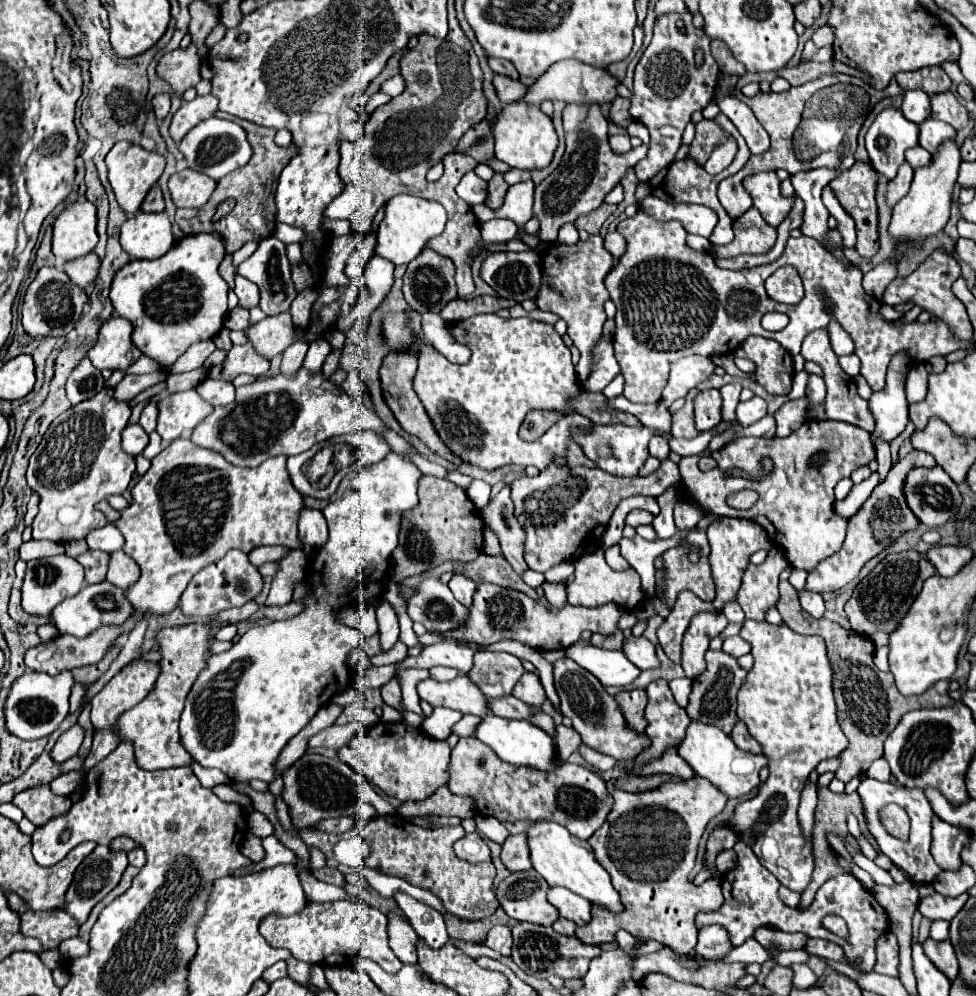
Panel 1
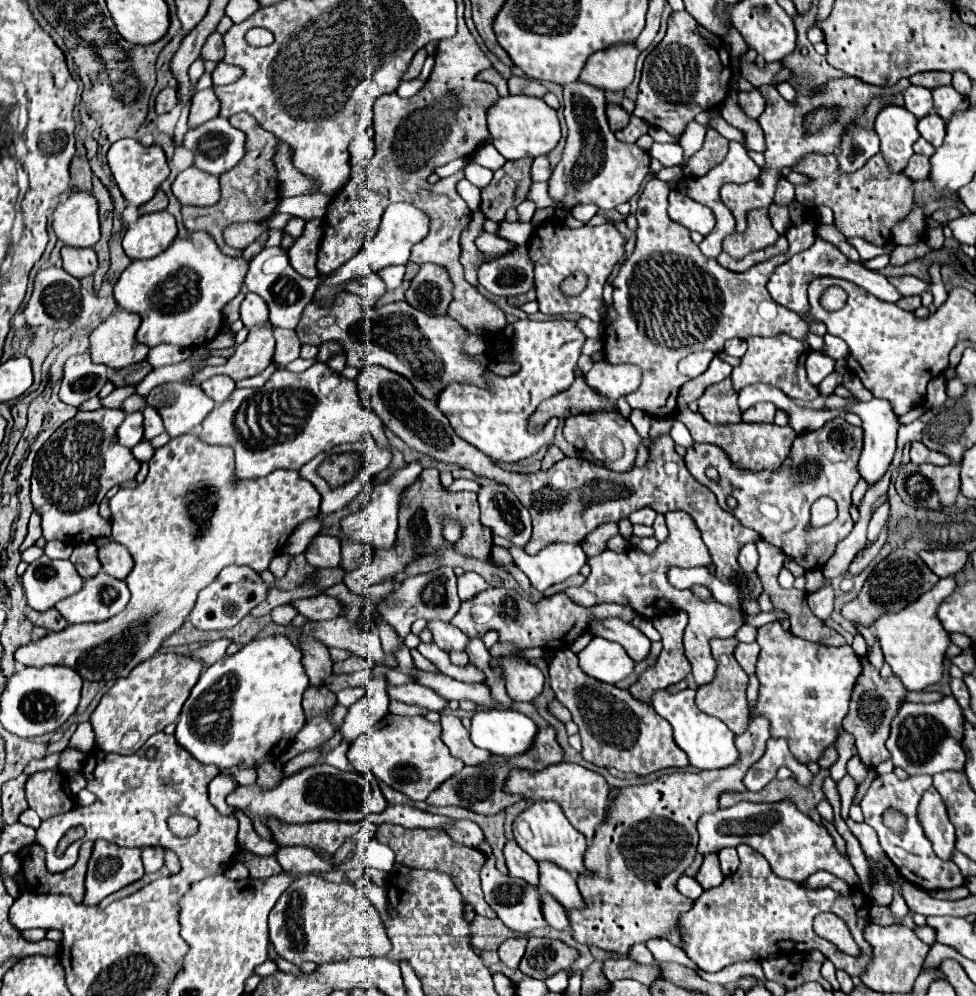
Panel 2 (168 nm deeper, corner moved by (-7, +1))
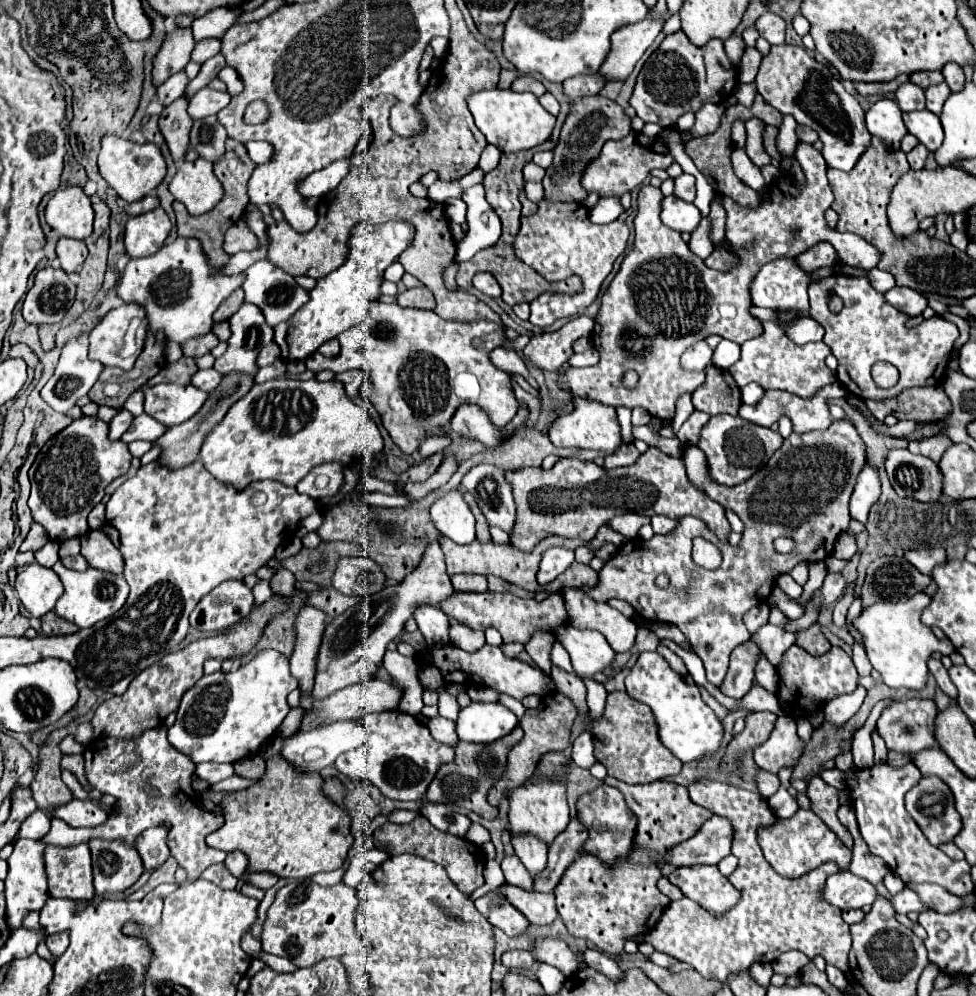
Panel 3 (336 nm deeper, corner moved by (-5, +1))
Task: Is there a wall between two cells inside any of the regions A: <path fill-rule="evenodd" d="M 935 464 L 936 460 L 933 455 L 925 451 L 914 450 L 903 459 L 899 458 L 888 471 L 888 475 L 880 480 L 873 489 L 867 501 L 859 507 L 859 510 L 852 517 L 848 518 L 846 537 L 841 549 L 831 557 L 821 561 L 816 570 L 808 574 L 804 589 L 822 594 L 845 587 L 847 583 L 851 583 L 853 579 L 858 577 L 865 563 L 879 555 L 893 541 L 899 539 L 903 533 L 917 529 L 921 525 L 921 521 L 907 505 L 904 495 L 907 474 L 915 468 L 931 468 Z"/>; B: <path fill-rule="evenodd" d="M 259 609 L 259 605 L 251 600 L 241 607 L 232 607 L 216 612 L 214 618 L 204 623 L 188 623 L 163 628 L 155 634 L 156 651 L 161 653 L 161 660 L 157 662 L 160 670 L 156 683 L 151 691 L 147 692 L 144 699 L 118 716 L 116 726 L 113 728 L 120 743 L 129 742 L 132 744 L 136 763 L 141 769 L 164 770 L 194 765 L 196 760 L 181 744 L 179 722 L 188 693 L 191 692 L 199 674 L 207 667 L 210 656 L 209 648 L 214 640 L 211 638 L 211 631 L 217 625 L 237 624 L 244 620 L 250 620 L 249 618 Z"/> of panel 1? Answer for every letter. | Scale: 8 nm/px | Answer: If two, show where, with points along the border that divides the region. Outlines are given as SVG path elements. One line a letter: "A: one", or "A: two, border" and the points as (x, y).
A: one
B: one

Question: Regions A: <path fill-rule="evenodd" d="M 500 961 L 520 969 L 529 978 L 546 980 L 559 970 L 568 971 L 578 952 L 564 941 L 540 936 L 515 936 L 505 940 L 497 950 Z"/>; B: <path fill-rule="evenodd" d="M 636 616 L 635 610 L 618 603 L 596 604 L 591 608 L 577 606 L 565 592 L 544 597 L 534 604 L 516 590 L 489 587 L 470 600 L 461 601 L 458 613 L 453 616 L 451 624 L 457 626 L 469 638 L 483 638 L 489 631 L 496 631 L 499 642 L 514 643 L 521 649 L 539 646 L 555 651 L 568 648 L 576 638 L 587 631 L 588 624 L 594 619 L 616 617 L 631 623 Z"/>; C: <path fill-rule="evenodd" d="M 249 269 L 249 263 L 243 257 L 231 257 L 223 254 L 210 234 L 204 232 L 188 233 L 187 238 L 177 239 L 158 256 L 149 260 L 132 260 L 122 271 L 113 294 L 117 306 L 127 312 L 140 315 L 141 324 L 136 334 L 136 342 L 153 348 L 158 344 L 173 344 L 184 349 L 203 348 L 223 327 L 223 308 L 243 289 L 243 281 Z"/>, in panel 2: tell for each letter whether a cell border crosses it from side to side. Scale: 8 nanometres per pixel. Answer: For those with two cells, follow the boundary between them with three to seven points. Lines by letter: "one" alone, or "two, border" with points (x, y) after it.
A: two, border (528, 937), (525, 951), (518, 965), (519, 967)
B: one
C: one

